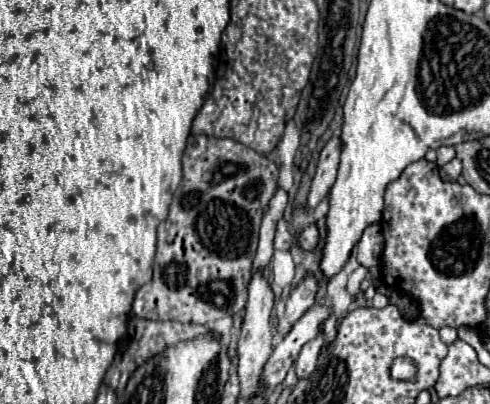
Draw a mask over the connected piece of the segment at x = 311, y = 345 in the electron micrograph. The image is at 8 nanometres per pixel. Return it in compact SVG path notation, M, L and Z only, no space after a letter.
M320 334L320 338L314 338L312 342L308 342L302 348L302 352L300 352L298 360L296 360L296 374L298 374L298 378L308 378L314 372L322 344L324 344L324 334Z

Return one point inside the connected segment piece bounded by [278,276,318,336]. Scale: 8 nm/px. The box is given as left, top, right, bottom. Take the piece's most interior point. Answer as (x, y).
(302, 296)

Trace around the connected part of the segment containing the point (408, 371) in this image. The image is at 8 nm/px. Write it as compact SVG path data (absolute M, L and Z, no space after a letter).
M396 358L396 362L392 364L392 376L400 378L400 380L408 380L414 378L416 374L416 366L410 358Z

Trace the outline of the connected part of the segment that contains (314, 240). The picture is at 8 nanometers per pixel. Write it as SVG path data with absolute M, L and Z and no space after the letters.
M308 226L300 238L298 238L298 244L304 248L304 250L314 250L318 246L318 240L320 240L320 234L318 234L318 228L316 226Z

